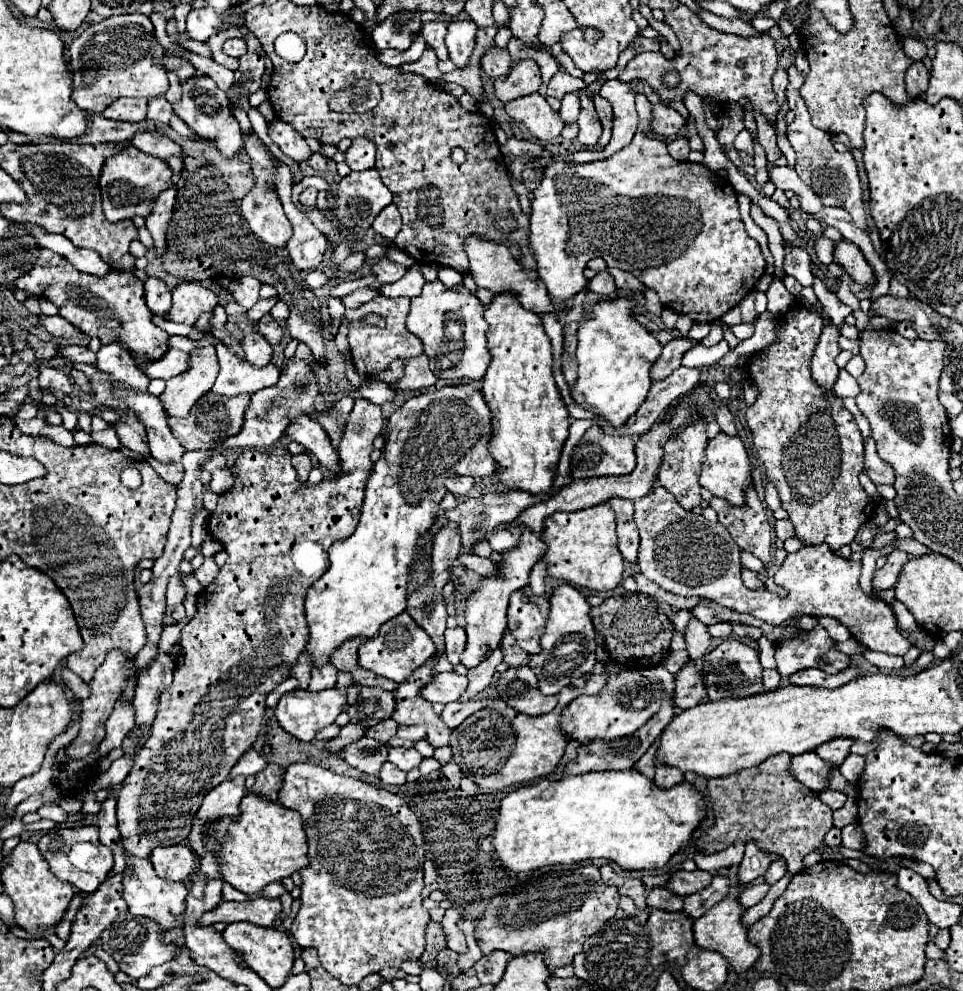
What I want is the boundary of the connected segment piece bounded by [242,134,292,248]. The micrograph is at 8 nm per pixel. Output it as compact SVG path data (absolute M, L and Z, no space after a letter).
M250 134L244 148L246 148L246 152L252 160L252 172L256 176L256 186L242 202L242 216L248 220L250 230L254 232L254 236L258 236L262 242L266 242L270 246L284 248L288 238L292 236L292 226L290 226L290 220L286 218L286 214L282 210L282 204L280 204L280 198L274 190L274 172L276 172L274 160L268 156L268 148L260 142L260 138L256 134Z

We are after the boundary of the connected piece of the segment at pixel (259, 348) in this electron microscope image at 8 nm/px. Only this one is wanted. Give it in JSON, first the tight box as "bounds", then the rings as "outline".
{"bounds":[242,332,274,366],"outline":[[[258,332],[246,334],[242,338],[242,348],[246,352],[246,360],[254,366],[268,366],[270,360],[272,360],[274,350]]]}

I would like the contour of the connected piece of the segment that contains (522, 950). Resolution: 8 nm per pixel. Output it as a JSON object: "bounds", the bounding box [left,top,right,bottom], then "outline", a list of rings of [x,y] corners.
{"bounds":[474,864,620,968],"outline":[[[580,864],[580,866],[570,866],[570,868],[550,866],[550,868],[528,874],[510,892],[492,896],[484,916],[476,924],[474,938],[484,956],[492,954],[494,950],[502,950],[512,956],[540,952],[546,956],[544,964],[548,968],[566,966],[566,964],[572,964],[572,958],[582,950],[582,944],[590,936],[594,936],[610,918],[614,918],[614,914],[618,910],[618,900],[620,900],[618,890],[614,886],[606,886],[602,882],[600,870],[594,864]]]}

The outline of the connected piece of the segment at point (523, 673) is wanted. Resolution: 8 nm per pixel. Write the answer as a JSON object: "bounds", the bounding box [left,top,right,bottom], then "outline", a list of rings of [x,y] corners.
{"bounds":[496,668,556,716],"outline":[[[508,668],[496,682],[498,698],[526,716],[542,716],[554,710],[556,696],[544,696],[538,690],[538,680],[532,668]]]}

